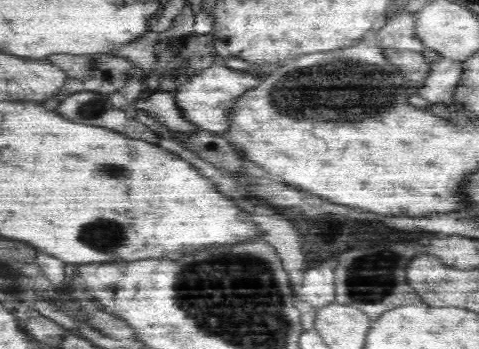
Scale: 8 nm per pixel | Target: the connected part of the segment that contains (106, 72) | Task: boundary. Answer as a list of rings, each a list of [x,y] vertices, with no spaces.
[[[50,54],[46,60],[64,71],[64,84],[58,88],[62,94],[76,90],[96,90],[112,93],[122,87],[136,67],[124,57],[110,54]]]

